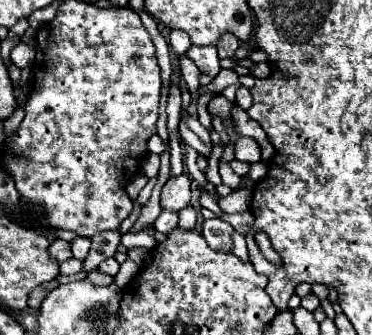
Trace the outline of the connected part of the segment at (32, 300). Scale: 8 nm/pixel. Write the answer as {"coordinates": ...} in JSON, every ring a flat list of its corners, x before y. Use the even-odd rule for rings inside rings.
{"coordinates":[[54,279,50,282,43,283,43,285,39,285,39,287,35,287,35,289,31,291,31,295,29,295,29,307,37,311,39,305,41,305,41,301,43,301,43,297,58,286,59,282]]}

